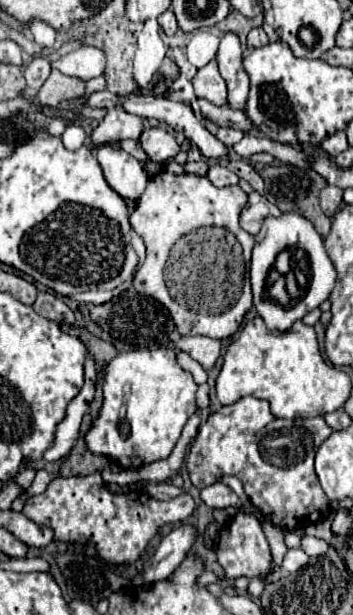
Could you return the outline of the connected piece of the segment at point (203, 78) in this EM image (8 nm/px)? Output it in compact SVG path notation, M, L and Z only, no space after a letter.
M212 59L206 67L202 67L196 77L192 79L194 83L194 91L196 97L206 99L214 105L228 105L228 91L226 91L226 83L218 73L218 65Z

